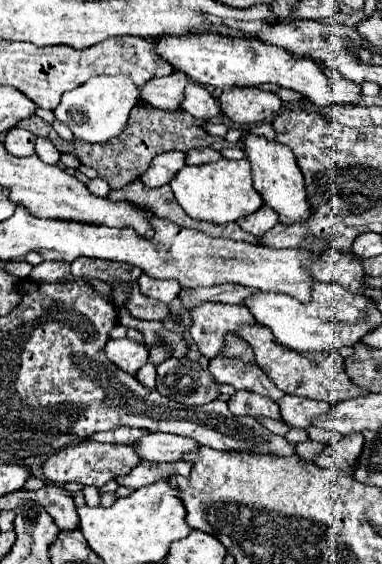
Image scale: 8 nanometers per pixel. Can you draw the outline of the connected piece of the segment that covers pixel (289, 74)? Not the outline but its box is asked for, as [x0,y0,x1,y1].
[151,32,361,106]

